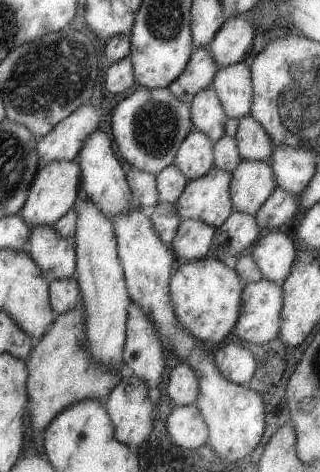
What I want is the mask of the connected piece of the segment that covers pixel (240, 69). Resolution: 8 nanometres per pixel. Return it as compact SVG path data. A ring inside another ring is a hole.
M249 61L222 67L212 87L228 118L239 121L250 115L253 87Z

